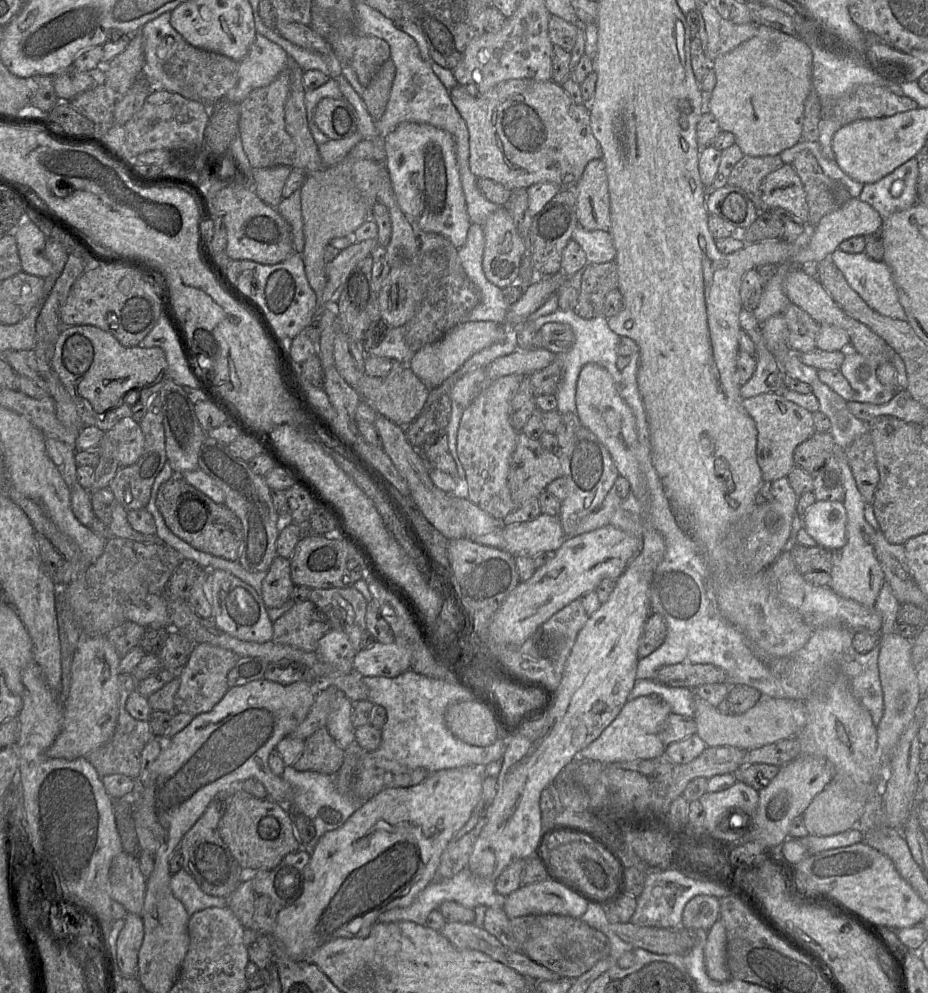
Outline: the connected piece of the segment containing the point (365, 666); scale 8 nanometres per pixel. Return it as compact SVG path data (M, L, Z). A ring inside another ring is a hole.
M376 642L370 648L362 648L353 661L354 672L361 677L394 678L411 669L412 650L407 643L383 644Z

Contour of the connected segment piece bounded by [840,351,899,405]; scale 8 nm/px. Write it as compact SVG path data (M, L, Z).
M854 351L846 352L845 358L840 367L840 372L847 379L853 390L853 401L875 405L884 404L890 401L896 391L899 390L898 388L889 388L879 382L876 376L877 367L878 365L874 360L862 354Z

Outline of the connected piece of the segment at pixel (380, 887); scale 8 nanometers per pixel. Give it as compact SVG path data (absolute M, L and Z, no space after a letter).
M464 766L443 769L426 778L420 784L411 787L387 788L363 803L351 817L339 828L326 832L319 840L311 854L308 864L303 872L303 889L299 898L291 905L278 912L273 936L285 947L288 955L294 960L309 960L311 954L319 947L338 938L359 938L369 935L372 927L379 922L379 916L393 908L406 908L410 906L421 891L431 883L440 864L440 858L451 842L452 838L469 820L474 808L482 795L484 774L480 768Z

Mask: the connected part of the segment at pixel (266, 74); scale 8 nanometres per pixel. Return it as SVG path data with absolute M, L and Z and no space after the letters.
M257 33L245 58L238 62L238 82L224 99L241 104L256 88L271 83L285 68L289 68L288 54L276 43Z

